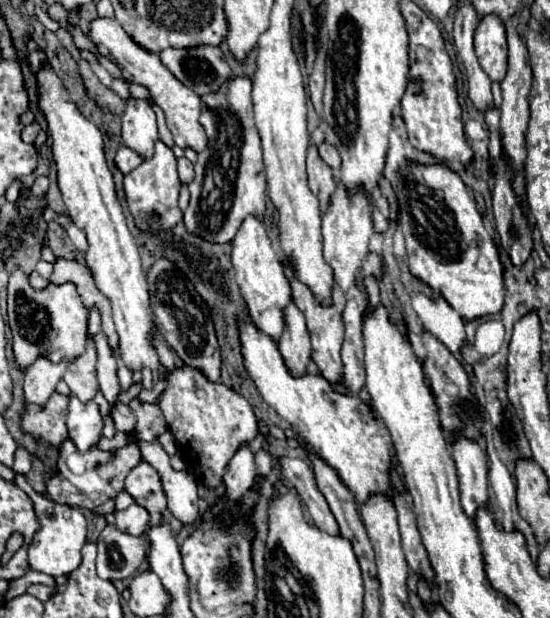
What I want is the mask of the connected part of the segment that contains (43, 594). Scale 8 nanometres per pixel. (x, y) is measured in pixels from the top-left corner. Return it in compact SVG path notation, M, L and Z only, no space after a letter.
M33 584L33 586L29 586L29 590L27 590L31 596L35 596L35 598L39 598L41 602L47 602L55 592L57 592L57 588L55 586L43 586L43 584Z

